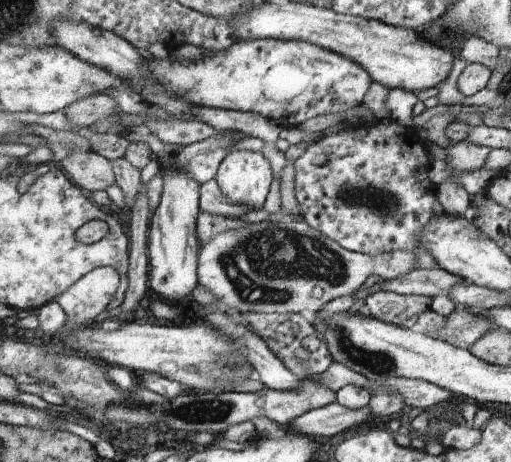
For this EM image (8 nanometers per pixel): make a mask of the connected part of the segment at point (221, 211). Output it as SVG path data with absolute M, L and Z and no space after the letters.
M216 178L202 184L201 210L222 218L240 218L251 213L252 207L229 199Z

